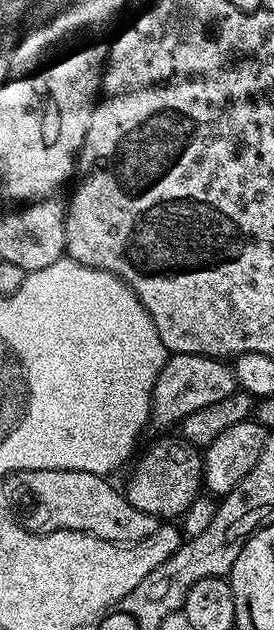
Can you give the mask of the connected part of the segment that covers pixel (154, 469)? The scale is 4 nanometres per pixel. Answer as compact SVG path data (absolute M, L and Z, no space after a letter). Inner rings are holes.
M166 436L163 440L148 445L146 453L140 456L133 461L135 464L130 472L130 481L127 482L126 488L124 487L126 500L132 502L136 510L149 516L157 516L162 522L170 522L181 517L203 491L203 453L193 444L185 443L178 438L173 440L172 437Z

